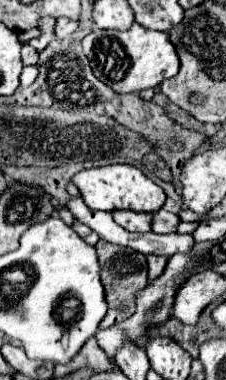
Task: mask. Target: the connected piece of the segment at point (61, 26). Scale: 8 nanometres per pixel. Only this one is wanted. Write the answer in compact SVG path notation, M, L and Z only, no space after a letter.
M58 18L55 26L56 38L63 39L69 34L76 31L78 28L78 22L74 22L68 18Z

